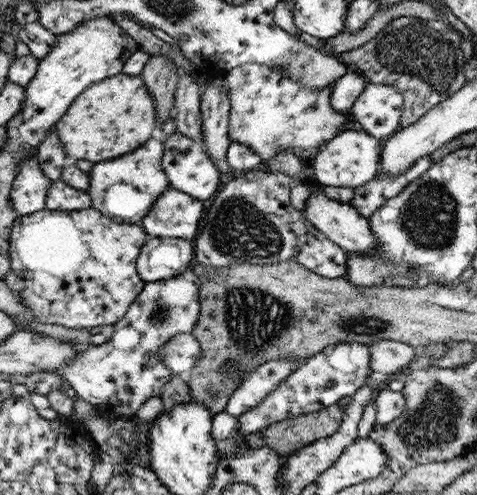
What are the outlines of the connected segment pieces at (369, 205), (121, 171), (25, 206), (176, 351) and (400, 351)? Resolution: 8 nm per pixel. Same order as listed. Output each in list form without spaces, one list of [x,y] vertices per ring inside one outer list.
[[[424,156],[423,159],[416,160],[415,166],[408,167],[408,170],[404,171],[404,174],[396,175],[396,177],[375,177],[370,182],[354,187],[354,197],[349,202],[363,217],[367,219],[372,216],[378,208],[382,207],[383,204],[395,196],[398,196],[408,184],[416,180],[419,176],[422,176],[428,169],[433,165],[431,156]]]
[[[150,138],[148,139],[148,144],[144,144],[144,146],[140,147],[136,152],[130,152],[130,154],[120,156],[120,158],[117,157],[116,159],[107,159],[106,161],[95,163],[92,170],[88,173],[90,186],[88,190],[86,190],[91,195],[92,207],[104,213],[104,194],[106,194],[106,190],[112,188],[114,184],[120,184],[120,182],[122,182],[122,184],[132,184],[138,192],[146,192],[146,194],[152,196],[152,198],[150,198],[150,206],[146,208],[146,212],[136,214],[136,216],[130,216],[130,218],[118,218],[118,216],[111,216],[111,218],[119,222],[124,220],[124,223],[136,222],[136,224],[138,224],[138,222],[148,214],[148,210],[154,206],[156,199],[158,199],[164,191],[171,188],[171,182],[168,180],[167,172],[163,168],[162,159],[165,153],[165,147],[162,142]]]
[[[35,155],[20,164],[19,174],[11,187],[11,202],[20,215],[43,211],[47,206],[49,190],[50,177],[43,172]]]
[[[180,333],[176,338],[164,343],[160,358],[168,368],[179,376],[181,372],[191,370],[200,359],[201,347],[193,333]]]
[[[382,339],[369,344],[370,365],[380,378],[394,376],[403,370],[415,356],[416,348],[397,340]]]

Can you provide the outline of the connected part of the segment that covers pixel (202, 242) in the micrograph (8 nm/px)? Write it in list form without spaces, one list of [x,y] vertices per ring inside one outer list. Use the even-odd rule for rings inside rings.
[[[257,169],[233,177],[209,202],[208,214],[204,216],[200,234],[194,238],[196,243],[194,263],[226,268],[230,264],[271,265],[296,259],[296,262],[322,276],[344,277],[348,272],[348,254],[290,204],[291,186],[292,180],[284,172],[265,172]]]

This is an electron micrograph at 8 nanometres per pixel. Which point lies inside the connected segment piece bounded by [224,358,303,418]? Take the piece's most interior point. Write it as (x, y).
(262, 382)

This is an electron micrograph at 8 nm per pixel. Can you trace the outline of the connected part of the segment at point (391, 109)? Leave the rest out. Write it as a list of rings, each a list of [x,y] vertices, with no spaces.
[[[367,84],[362,94],[356,99],[350,109],[352,123],[362,124],[362,130],[370,136],[376,136],[378,140],[389,139],[399,128],[399,122],[403,112],[404,99],[396,87],[388,84]]]

